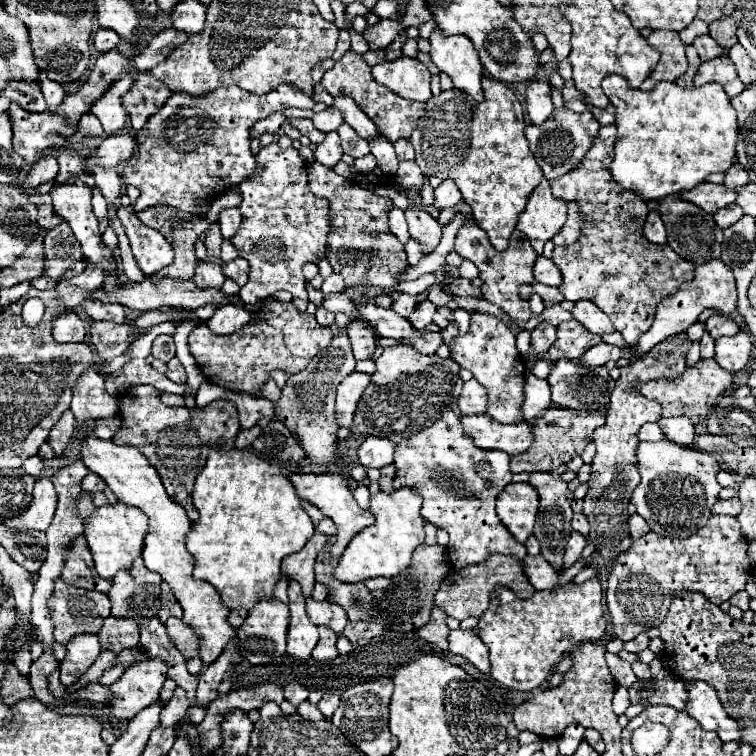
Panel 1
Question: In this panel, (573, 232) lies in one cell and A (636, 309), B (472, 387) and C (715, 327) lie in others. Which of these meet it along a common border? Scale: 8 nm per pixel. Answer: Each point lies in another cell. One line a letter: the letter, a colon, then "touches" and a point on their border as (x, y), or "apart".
A: touches (582, 224)
B: apart
C: apart

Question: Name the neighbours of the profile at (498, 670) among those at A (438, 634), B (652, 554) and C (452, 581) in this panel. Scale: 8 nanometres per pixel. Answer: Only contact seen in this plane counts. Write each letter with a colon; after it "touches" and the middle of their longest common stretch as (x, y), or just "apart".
A: apart
B: touches (607, 615)
C: touches (511, 590)

